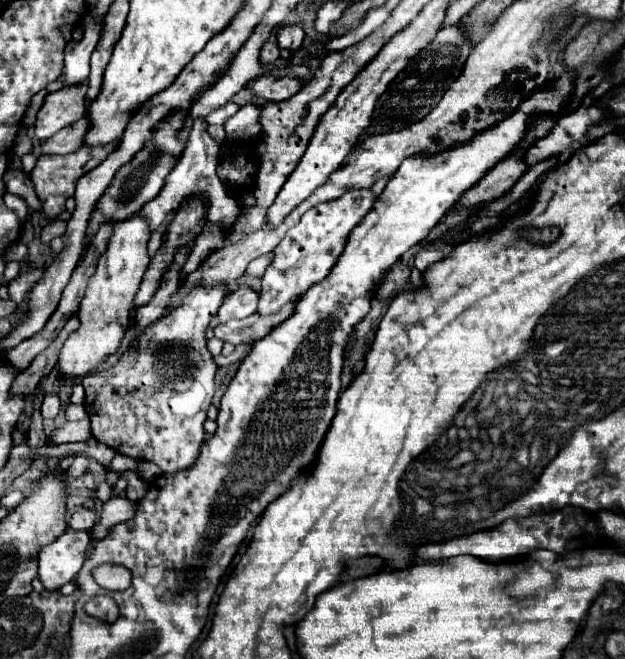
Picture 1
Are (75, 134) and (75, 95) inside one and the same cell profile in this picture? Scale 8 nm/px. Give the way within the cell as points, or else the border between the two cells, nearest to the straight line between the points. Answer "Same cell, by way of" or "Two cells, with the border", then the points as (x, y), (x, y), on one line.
Two cells, with the border (41, 141), (52, 138), (58, 131), (70, 126), (70, 123), (77, 122), (77, 120), (86, 115)

